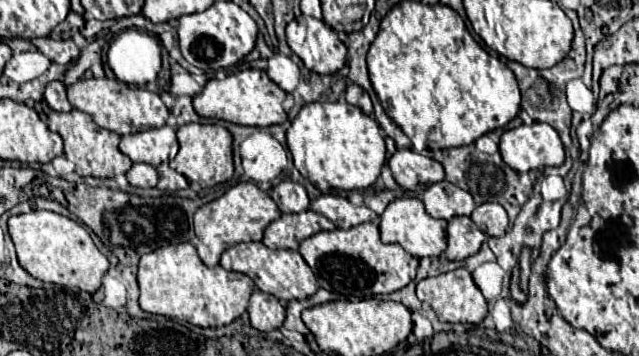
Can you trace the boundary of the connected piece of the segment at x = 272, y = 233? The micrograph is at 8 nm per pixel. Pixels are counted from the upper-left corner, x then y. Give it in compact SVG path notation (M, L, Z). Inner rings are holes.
M305 210L299 214L281 214L281 218L277 218L265 228L263 244L267 248L297 250L305 238L321 230L333 230L333 228L335 226L331 224L331 220L313 210Z

